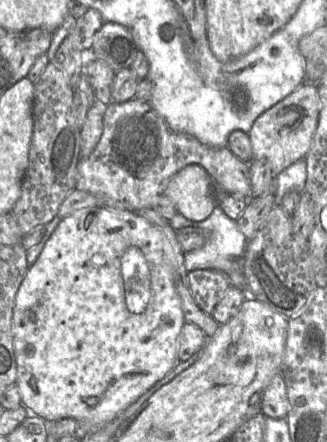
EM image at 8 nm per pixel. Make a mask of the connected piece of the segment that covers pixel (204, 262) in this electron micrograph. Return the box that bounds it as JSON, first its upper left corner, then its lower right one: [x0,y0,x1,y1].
[170,185,249,295]

